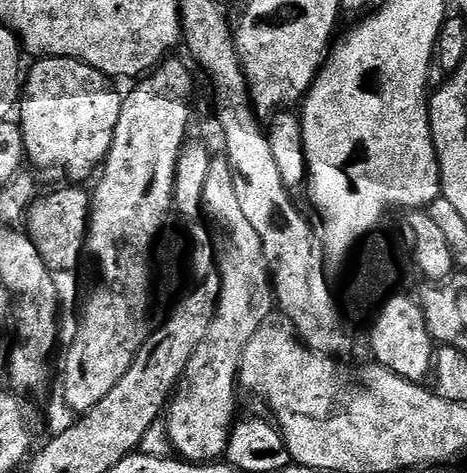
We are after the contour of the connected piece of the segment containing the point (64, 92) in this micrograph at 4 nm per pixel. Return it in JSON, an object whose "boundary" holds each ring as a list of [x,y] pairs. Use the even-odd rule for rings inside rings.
{"boundary":[[[48,56],[36,59],[32,64],[35,65],[28,76],[26,73],[17,105],[17,123],[25,138],[26,159],[39,168],[60,168],[71,179],[68,181],[83,182],[79,180],[85,179],[94,168],[96,171],[107,159],[123,105],[120,93],[111,89],[112,81],[108,77],[83,60]]]}

